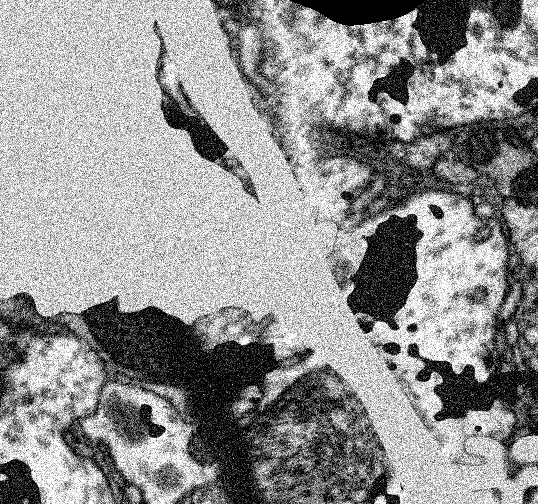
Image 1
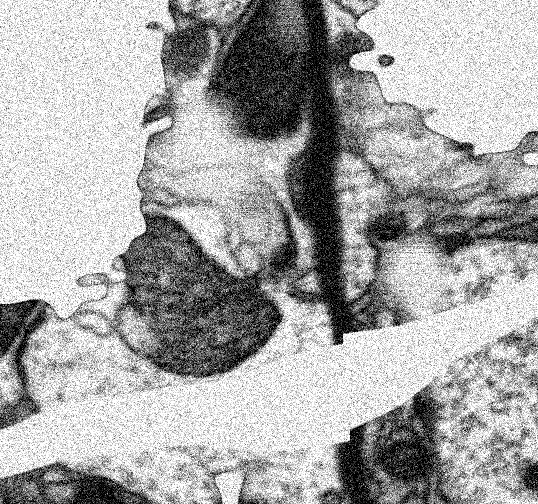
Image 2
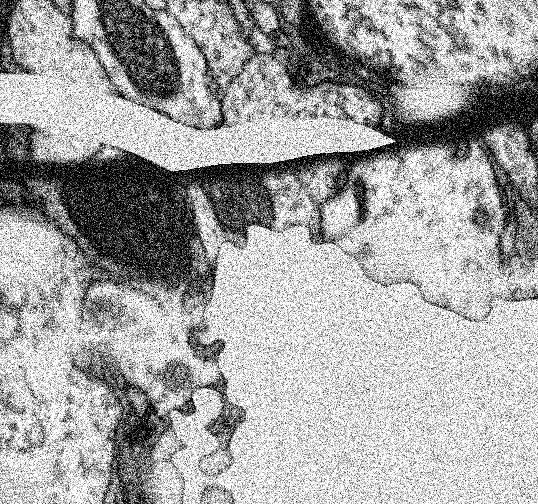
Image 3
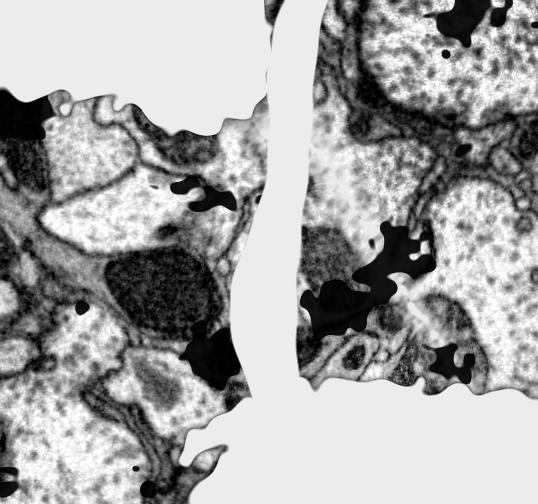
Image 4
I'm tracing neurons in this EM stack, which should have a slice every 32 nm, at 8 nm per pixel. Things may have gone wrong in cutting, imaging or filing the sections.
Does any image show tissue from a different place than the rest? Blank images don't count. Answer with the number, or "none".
none

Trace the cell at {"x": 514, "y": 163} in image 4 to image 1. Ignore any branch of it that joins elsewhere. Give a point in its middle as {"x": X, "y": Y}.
{"x": 454, "y": 171}

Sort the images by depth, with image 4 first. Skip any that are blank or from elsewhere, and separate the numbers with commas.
4, 1, 3, 2

